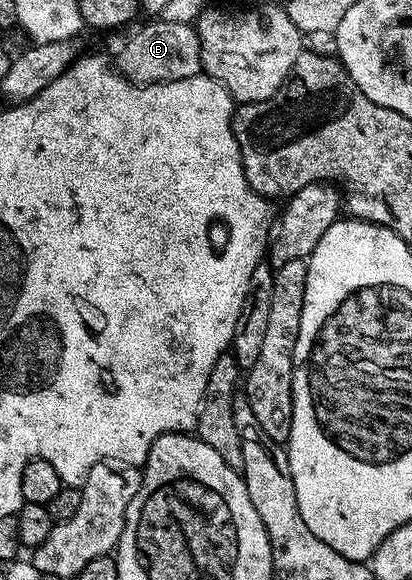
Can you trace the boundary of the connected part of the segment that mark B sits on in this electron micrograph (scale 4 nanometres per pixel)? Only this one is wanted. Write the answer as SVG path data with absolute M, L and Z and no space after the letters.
M160 18L148 21L125 45L121 48L117 60L115 56L115 67L121 75L133 81L134 84L166 84L172 80L182 80L198 75L202 71L201 66L201 42L196 27L183 22L167 22Z

